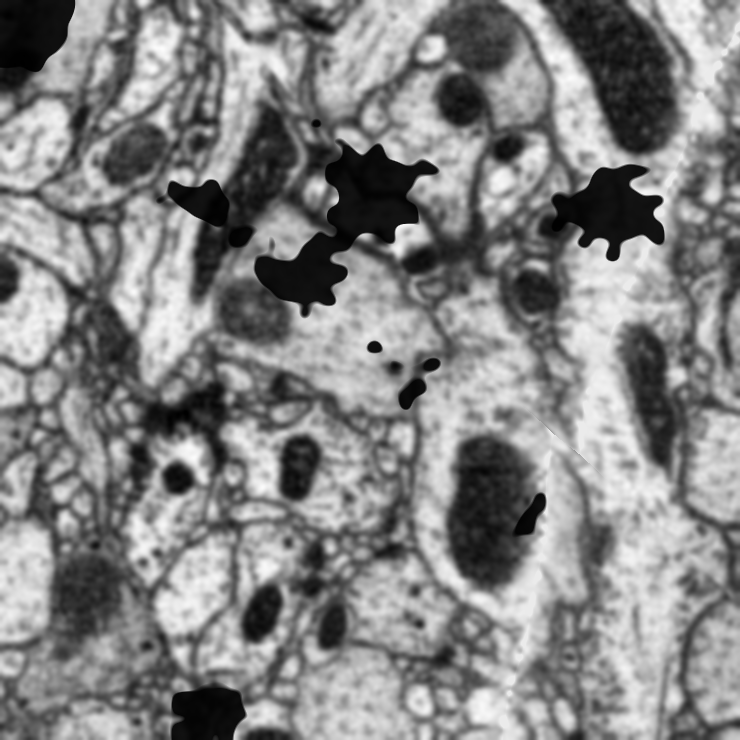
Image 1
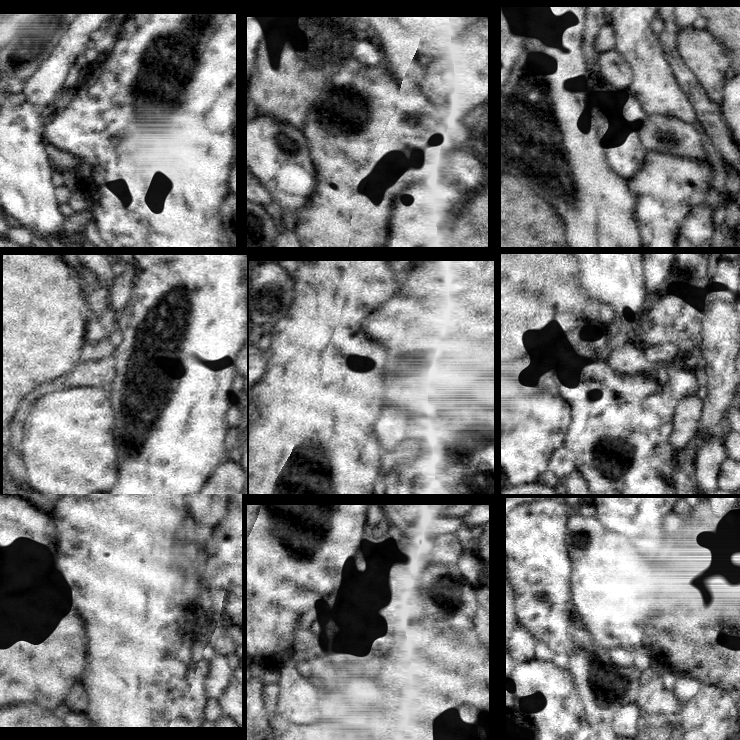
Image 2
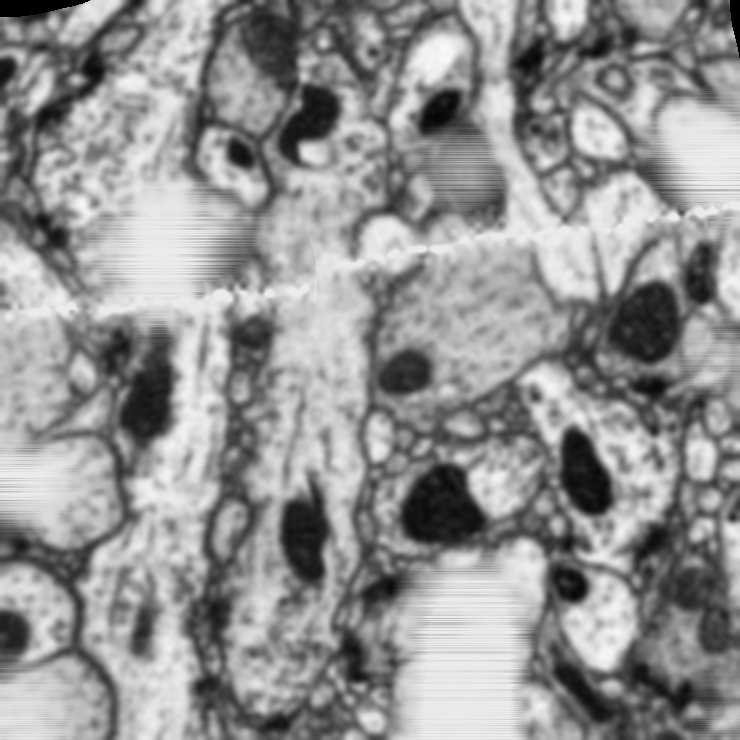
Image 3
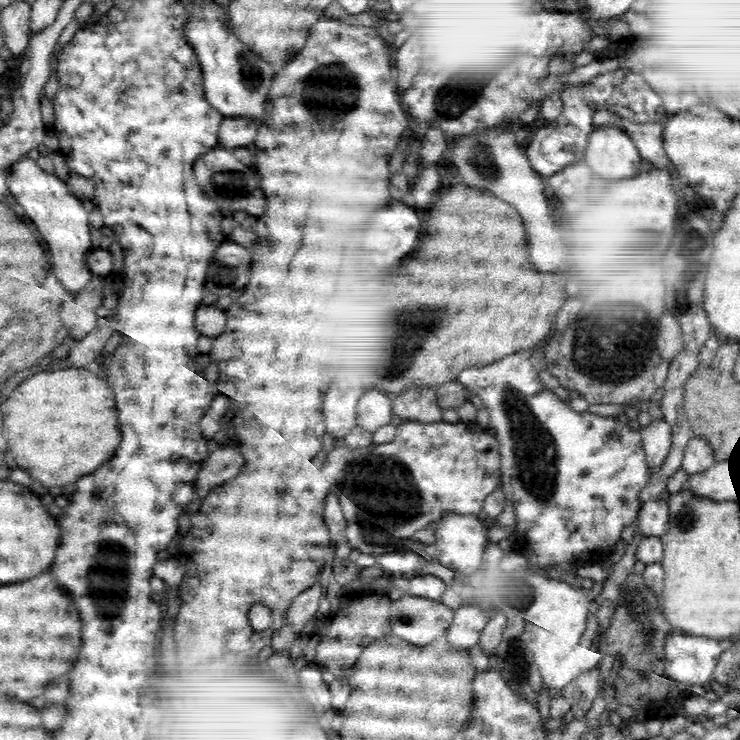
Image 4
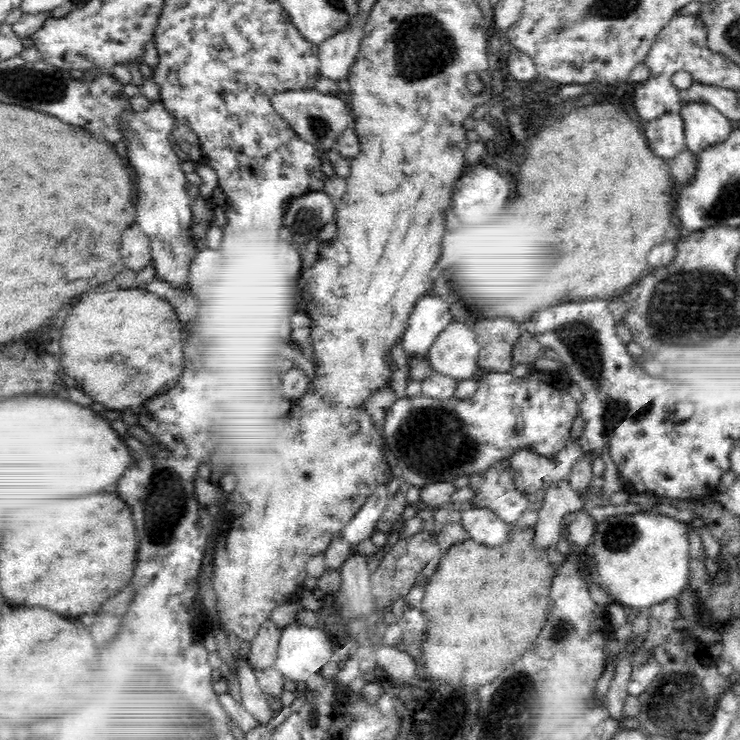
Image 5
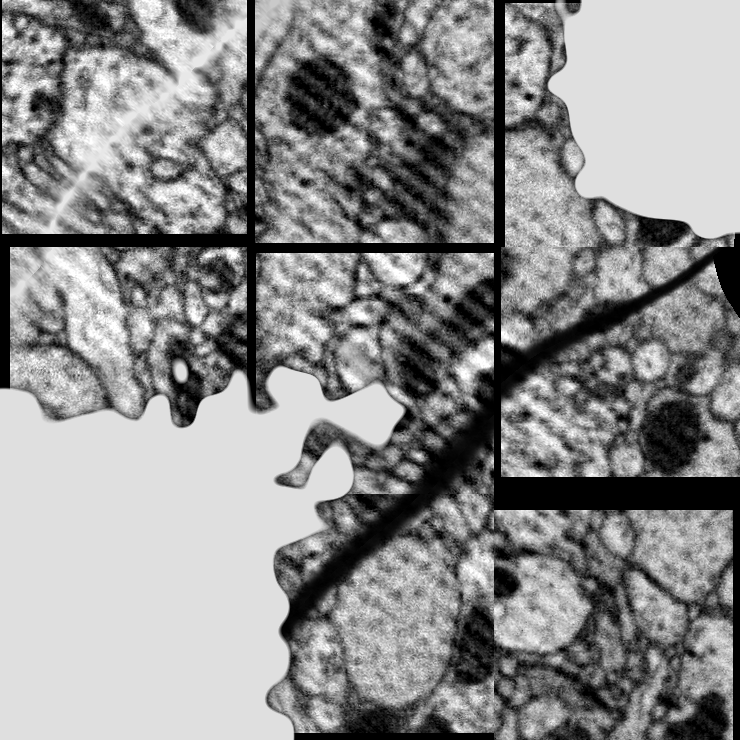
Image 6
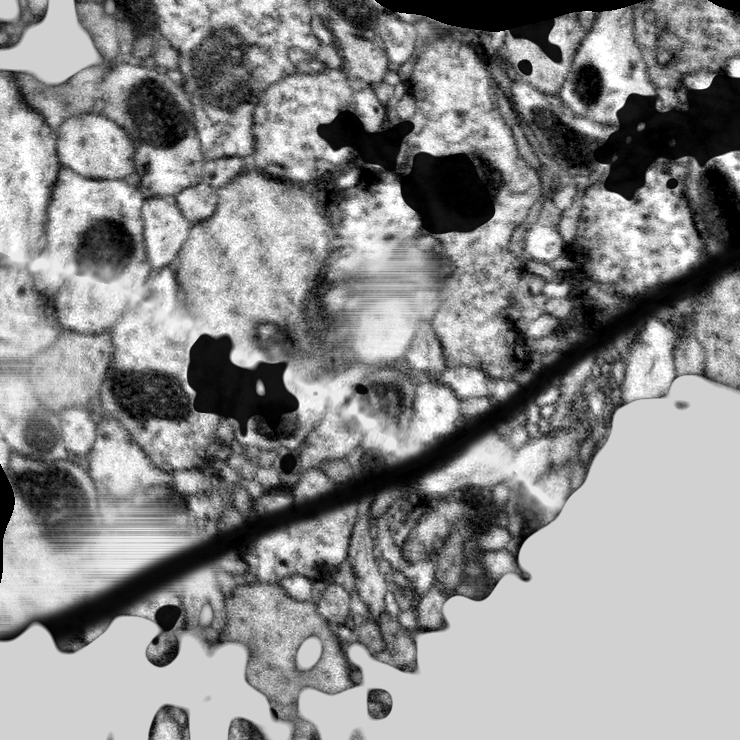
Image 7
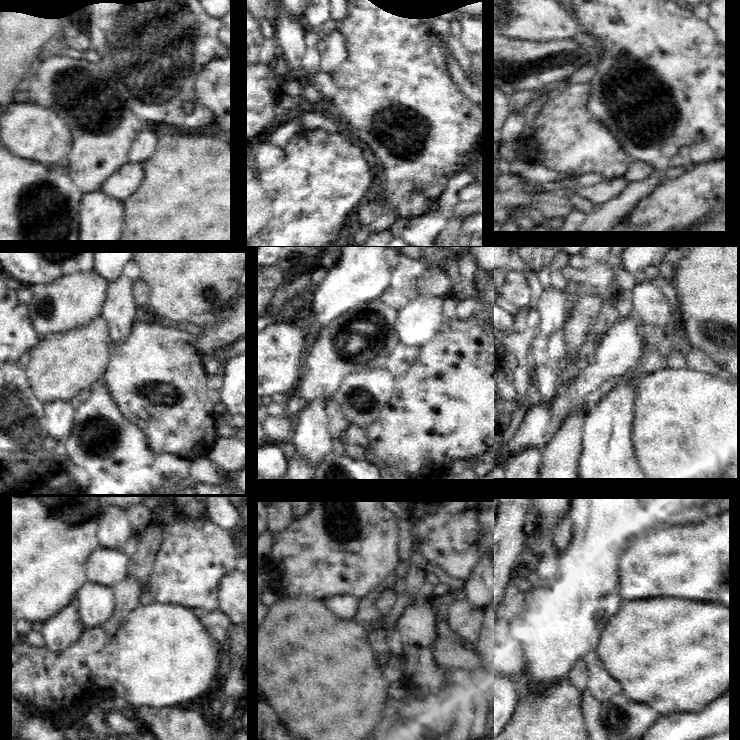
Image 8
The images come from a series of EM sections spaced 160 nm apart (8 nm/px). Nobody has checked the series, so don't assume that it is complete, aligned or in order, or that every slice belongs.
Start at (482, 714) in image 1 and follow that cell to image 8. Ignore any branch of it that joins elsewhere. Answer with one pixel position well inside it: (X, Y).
(494, 706)

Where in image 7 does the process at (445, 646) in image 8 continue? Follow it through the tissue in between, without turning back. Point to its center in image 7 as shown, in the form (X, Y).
(400, 649)

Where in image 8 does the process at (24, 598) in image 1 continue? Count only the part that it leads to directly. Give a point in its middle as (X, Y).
(41, 513)

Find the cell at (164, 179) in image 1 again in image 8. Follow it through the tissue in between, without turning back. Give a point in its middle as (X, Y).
(122, 183)

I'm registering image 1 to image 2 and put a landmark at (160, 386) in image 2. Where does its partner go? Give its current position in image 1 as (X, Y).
(641, 407)

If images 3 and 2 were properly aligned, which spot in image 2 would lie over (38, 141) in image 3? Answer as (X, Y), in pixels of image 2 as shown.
(72, 97)

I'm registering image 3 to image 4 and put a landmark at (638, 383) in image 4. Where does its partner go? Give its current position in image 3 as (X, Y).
(671, 370)

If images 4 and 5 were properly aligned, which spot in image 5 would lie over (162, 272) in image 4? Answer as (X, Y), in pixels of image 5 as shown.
(247, 212)

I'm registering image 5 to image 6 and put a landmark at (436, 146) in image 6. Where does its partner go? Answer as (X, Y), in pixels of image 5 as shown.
(529, 110)

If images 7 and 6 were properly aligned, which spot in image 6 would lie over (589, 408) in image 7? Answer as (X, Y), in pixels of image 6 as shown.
(155, 353)

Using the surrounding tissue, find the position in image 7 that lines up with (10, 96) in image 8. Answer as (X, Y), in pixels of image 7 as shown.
(81, 105)

